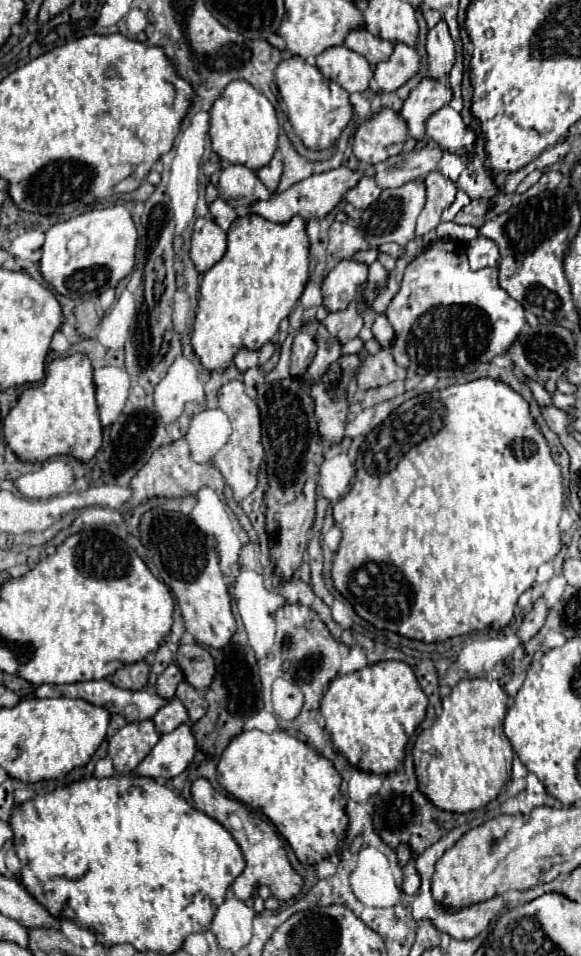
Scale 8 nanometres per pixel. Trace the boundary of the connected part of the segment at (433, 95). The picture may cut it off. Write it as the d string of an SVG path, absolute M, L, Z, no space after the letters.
M433 77L421 79L409 93L401 107L401 115L407 119L409 135L419 141L417 147L425 147L425 119L451 101L451 89L445 81Z

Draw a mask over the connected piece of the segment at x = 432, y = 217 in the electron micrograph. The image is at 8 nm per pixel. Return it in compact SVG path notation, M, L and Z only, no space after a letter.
M431 171L429 175L425 175L425 187L427 187L427 205L423 207L415 229L419 237L439 225L439 217L443 209L447 209L453 203L457 193L455 183L445 179L439 171Z

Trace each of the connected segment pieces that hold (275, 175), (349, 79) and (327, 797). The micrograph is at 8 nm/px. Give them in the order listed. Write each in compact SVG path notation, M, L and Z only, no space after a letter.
M273 157L265 167L257 169L257 177L265 183L265 187L275 193L277 185L279 185L279 179L281 179L281 173L283 173L283 163L279 157Z
M343 45L329 47L321 55L317 55L317 67L327 79L333 81L337 71L337 83L349 93L365 91L369 87L369 79L373 77L369 61Z
M259 729L241 731L231 739L217 763L217 781L221 787L247 807L261 811L277 827L277 831L289 841L297 859L303 865L315 865L317 861L339 851L347 829L347 815L341 805L341 775L335 771L333 763L313 751L307 743L289 735L287 731L275 729L273 733L263 733Z

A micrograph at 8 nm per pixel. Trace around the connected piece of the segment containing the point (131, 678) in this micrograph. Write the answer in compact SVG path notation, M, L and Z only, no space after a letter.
M137 661L131 665L125 665L113 673L113 685L121 689L143 689L149 679L149 665L147 661Z

